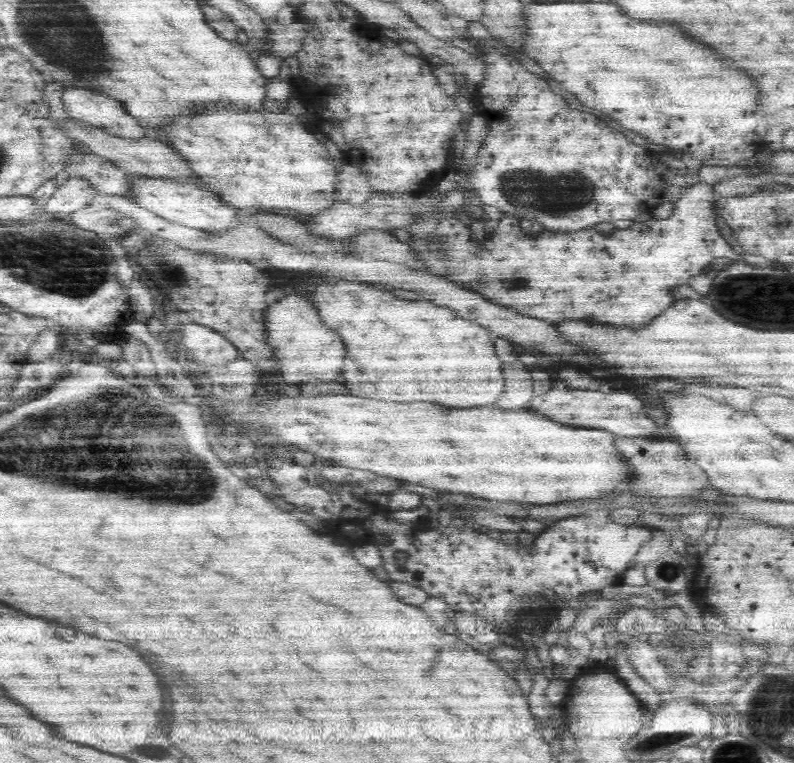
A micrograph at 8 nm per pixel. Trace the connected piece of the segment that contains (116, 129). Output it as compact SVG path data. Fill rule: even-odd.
M84 87L82 90L82 120L94 126L103 126L120 136L142 137L142 130L136 118L127 113L124 104L108 96L107 92Z

